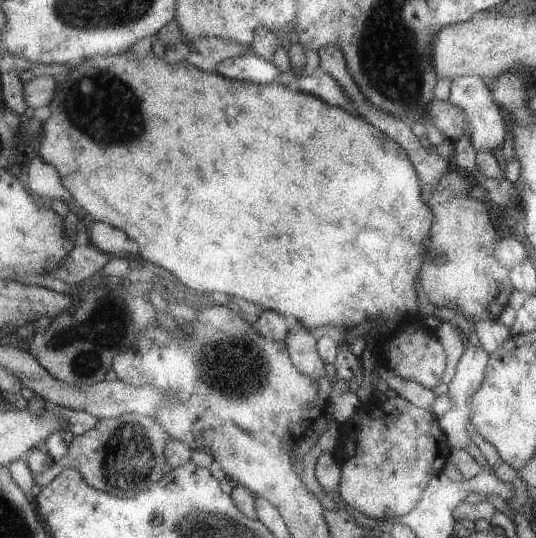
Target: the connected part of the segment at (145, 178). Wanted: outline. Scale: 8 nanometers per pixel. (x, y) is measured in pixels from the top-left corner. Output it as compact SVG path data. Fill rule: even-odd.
M131 51L129 53L123 53L123 55L101 55L101 57L95 57L91 61L85 61L83 67L74 67L69 71L68 75L71 75L67 81L65 81L65 87L59 87L57 91L57 99L51 103L51 111L53 117L49 118L47 125L45 125L45 143L43 143L43 149L41 149L41 155L45 157L47 163L55 165L61 175L63 175L63 181L67 185L67 189L75 195L75 199L81 203L81 207L85 211L89 211L97 221L107 221L111 223L113 227L119 227L119 229L125 229L131 239L139 241L141 245L141 255L151 261L151 263L157 263L157 265L163 265L165 269L173 271L185 285L197 289L197 291L203 291L203 293L227 293L227 295L237 295L237 297L245 297L249 301L255 301L267 309L275 309L275 311L281 311L281 313L287 313L287 315L295 315L297 319L301 319L307 327L315 329L315 327L323 327L323 325L335 325L335 327L343 327L343 329L349 329L349 327L357 327L365 321L371 321L371 319L377 319L377 321L385 321L385 333L391 333L395 327L399 327L399 317L409 317L409 315L417 315L419 313L419 291L417 291L417 279L421 277L421 269L425 265L425 257L427 257L427 247L425 247L425 239L429 237L433 225L435 225L435 213L433 209L425 203L423 199L423 191L421 191L421 176L418 167L413 163L411 156L407 149L400 145L400 143L393 139L387 132L381 131L381 128L371 125L369 121L365 121L363 117L355 117L351 115L349 111L345 111L343 107L333 107L329 103L325 103L323 99L311 95L311 93L303 93L303 91L291 91L279 83L271 83L271 85L255 85L255 83L239 83L239 81L231 81L231 79L225 79L223 75L217 75L217 73L207 73L207 71L201 71L199 67L189 64L187 61L175 63L169 63L165 61L165 57L159 59L155 55L147 57L147 59L137 59ZM249 91L251 91L251 117L249 117L249 109L247 109L247 103L249 103Z

